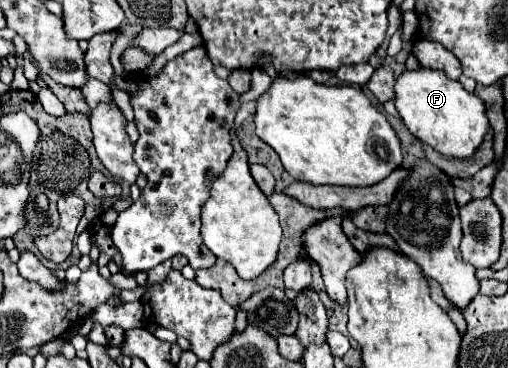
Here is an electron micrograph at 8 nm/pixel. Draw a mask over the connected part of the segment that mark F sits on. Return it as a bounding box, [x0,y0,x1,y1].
[395,66,489,158]

